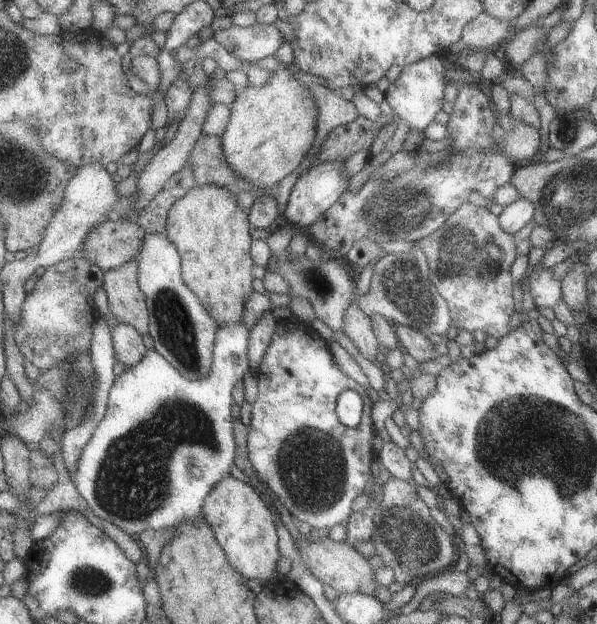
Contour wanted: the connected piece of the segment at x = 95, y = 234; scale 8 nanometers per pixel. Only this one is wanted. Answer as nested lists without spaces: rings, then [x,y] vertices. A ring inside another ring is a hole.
[[[109,219],[86,235],[82,257],[99,269],[111,270],[138,258],[144,232],[135,222]]]

